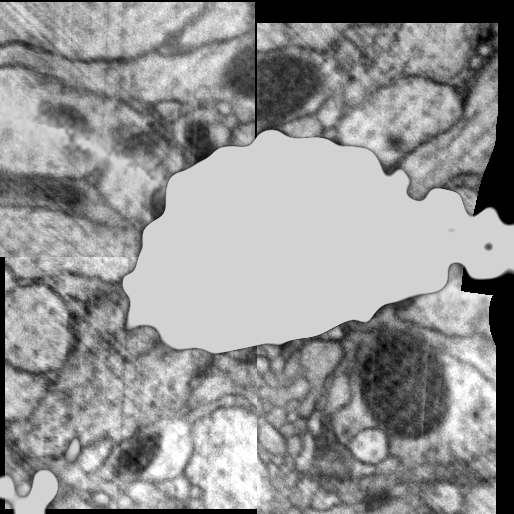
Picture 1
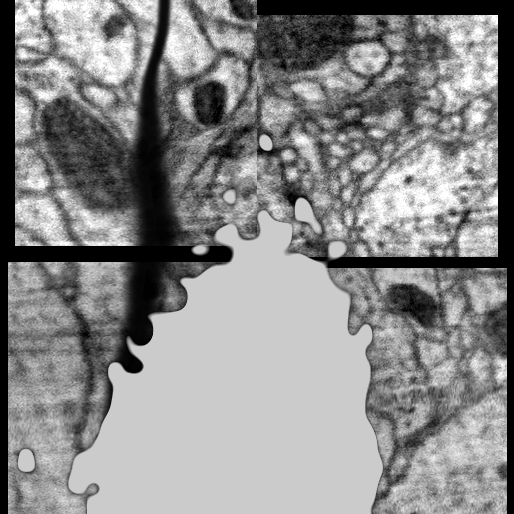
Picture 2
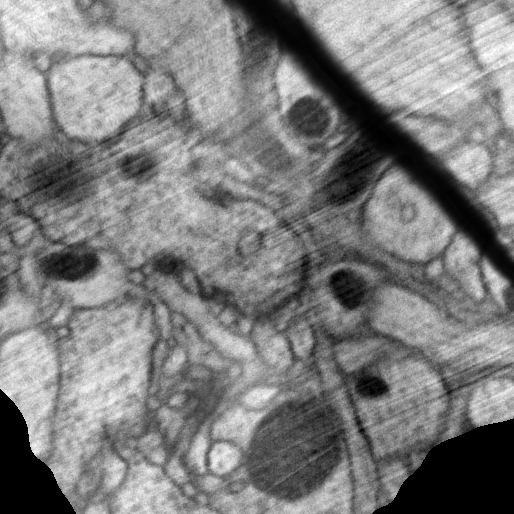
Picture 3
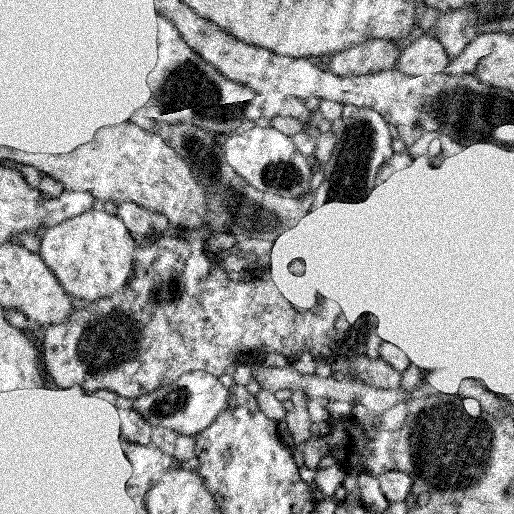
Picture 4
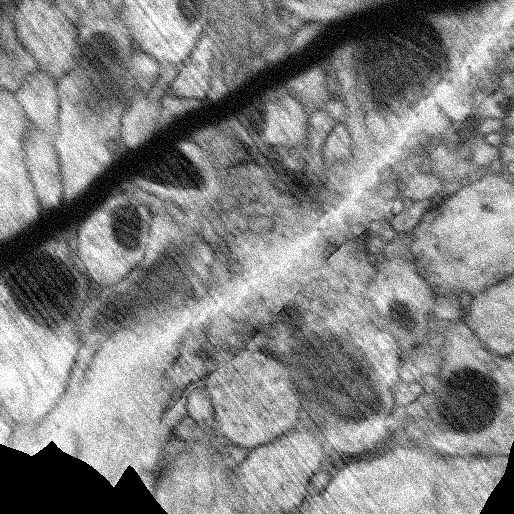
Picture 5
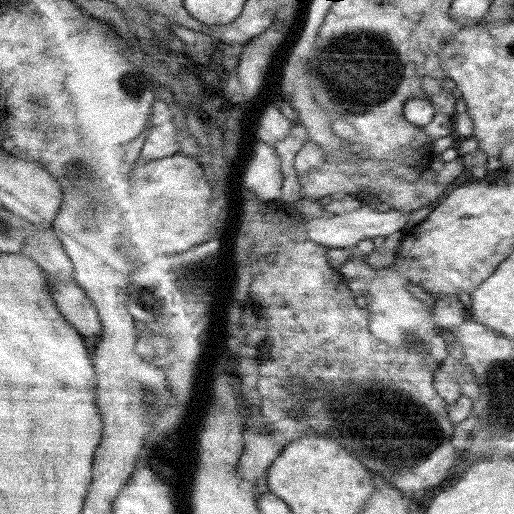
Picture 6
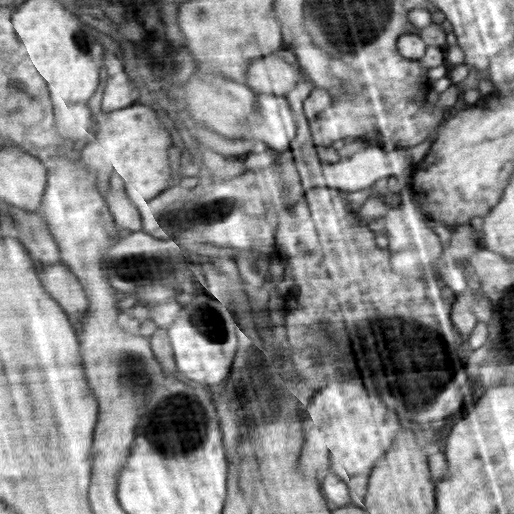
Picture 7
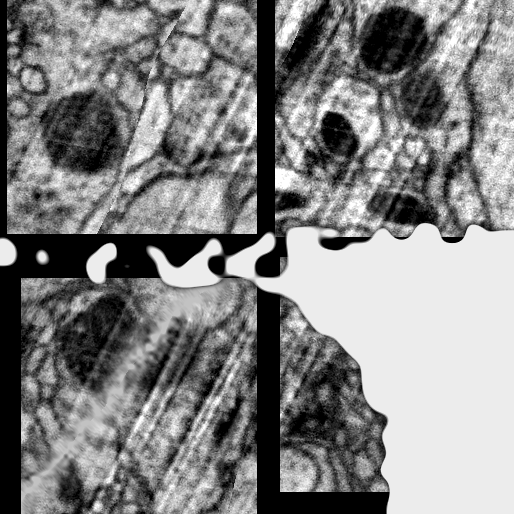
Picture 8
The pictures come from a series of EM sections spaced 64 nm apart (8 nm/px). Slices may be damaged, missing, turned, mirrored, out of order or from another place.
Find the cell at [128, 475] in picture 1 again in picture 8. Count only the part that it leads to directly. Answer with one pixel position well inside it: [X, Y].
[91, 446]

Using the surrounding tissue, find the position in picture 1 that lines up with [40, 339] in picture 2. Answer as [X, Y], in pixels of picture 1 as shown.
[118, 24]

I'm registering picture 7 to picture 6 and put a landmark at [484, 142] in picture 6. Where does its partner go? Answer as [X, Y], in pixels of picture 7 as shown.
[475, 68]

